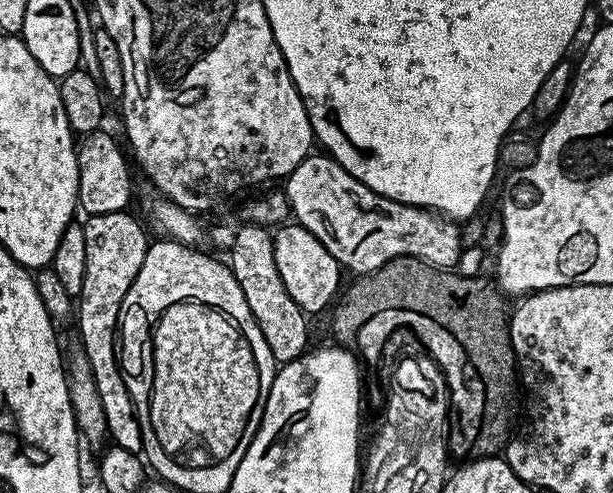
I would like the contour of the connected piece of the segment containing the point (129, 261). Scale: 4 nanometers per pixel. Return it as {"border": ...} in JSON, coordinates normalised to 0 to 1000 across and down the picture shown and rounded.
{"border":[[[212,428],[147,436],[139,446],[134,467],[137,493],[144,493],[144,525],[137,542],[134,600],[124,611],[124,661],[127,659],[127,675],[134,682],[131,706],[148,736],[150,761],[155,763],[157,787],[170,824],[178,892],[202,907],[202,915],[230,921],[232,876],[225,826],[215,817],[215,801],[209,801],[189,694],[197,615],[228,550],[228,533],[235,533],[241,479],[238,481],[230,452]]]}

